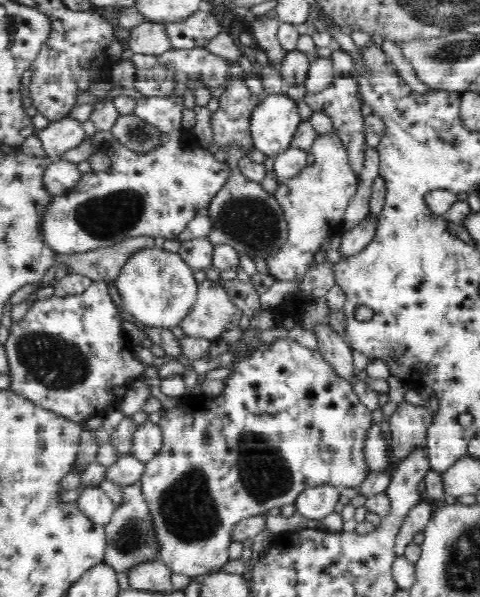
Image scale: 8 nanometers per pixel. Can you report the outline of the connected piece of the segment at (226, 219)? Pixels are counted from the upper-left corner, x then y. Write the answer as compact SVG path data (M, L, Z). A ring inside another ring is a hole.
M233 144L227 151L227 164L231 166L231 175L227 183L215 194L207 207L207 214L212 218L213 231L208 239L213 245L227 245L239 254L252 258L262 258L267 261L275 255L288 239L289 226L287 218L275 196L268 193L261 182L249 181L237 169L237 162L246 155L239 146Z

